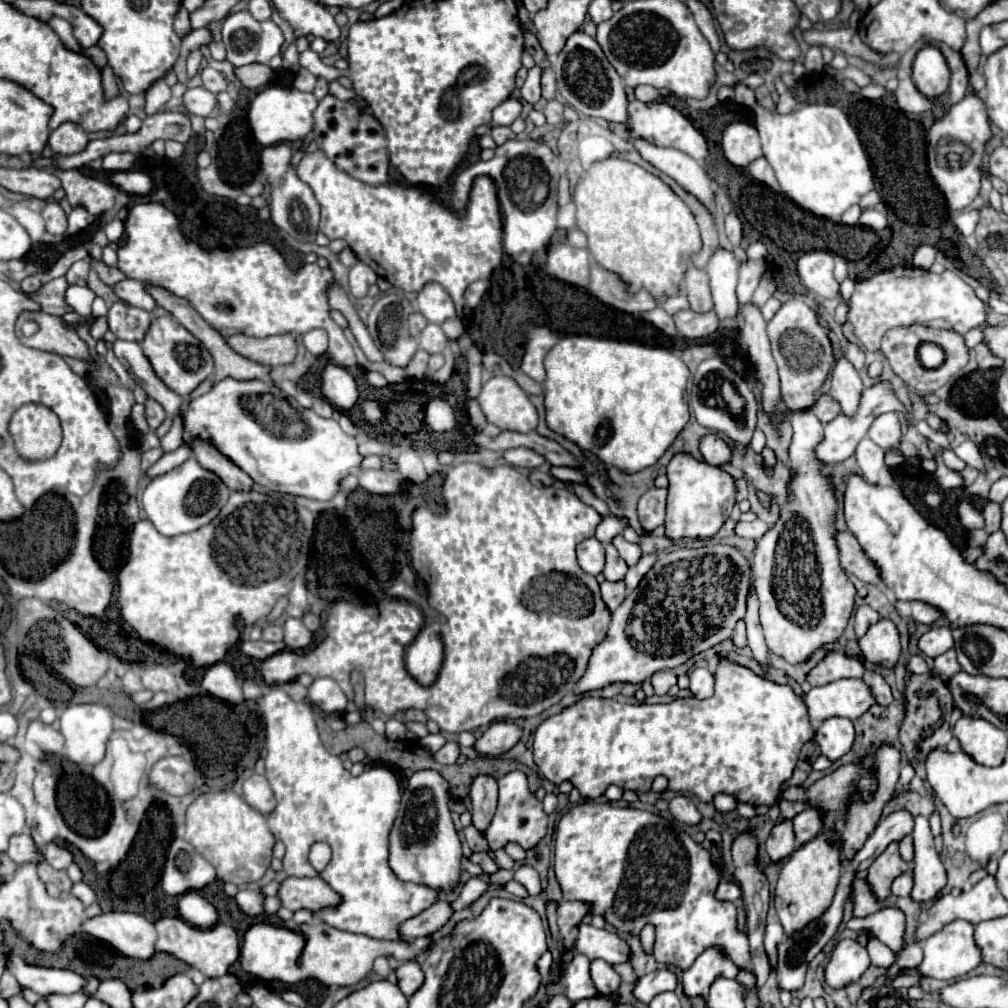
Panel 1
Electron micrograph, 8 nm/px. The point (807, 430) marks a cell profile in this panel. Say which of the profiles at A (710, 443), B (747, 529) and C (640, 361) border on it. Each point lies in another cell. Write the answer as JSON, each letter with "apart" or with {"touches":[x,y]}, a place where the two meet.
{"A":"apart","B":{"touches":[764,534]},"C":"apart"}

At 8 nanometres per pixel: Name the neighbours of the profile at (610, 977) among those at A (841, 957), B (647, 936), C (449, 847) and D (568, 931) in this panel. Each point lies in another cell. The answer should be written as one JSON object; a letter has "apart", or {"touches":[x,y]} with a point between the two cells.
{"A":"apart","B":"apart","C":"apart","D":"apart"}

